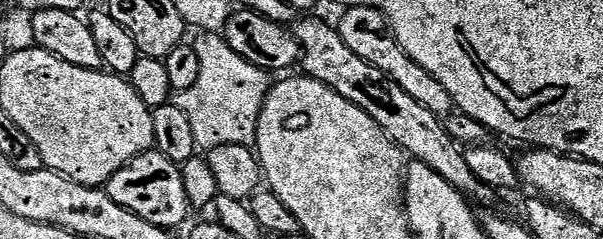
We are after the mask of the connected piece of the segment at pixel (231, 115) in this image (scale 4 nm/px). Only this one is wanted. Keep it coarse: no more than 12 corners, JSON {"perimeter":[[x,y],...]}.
{"perimeter":[[218,33],[193,40],[200,77],[172,101],[199,149],[258,142],[272,86]]}

